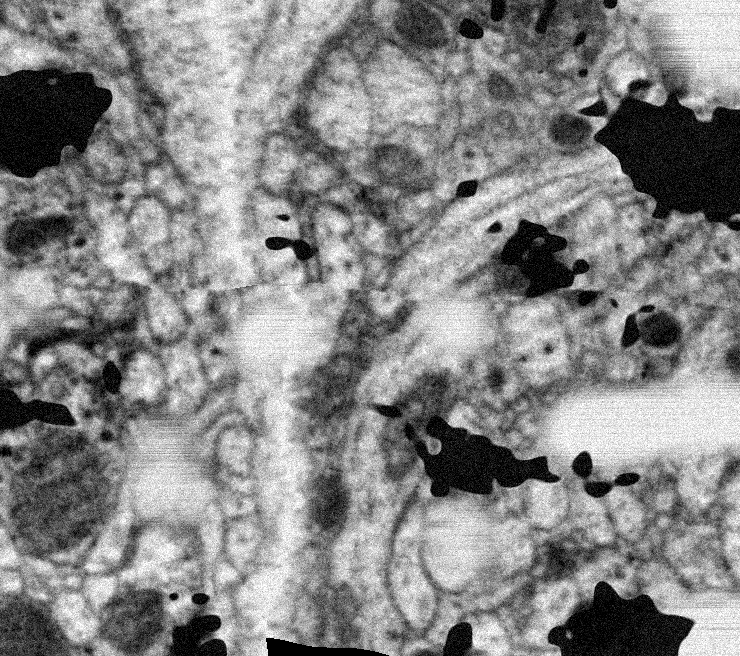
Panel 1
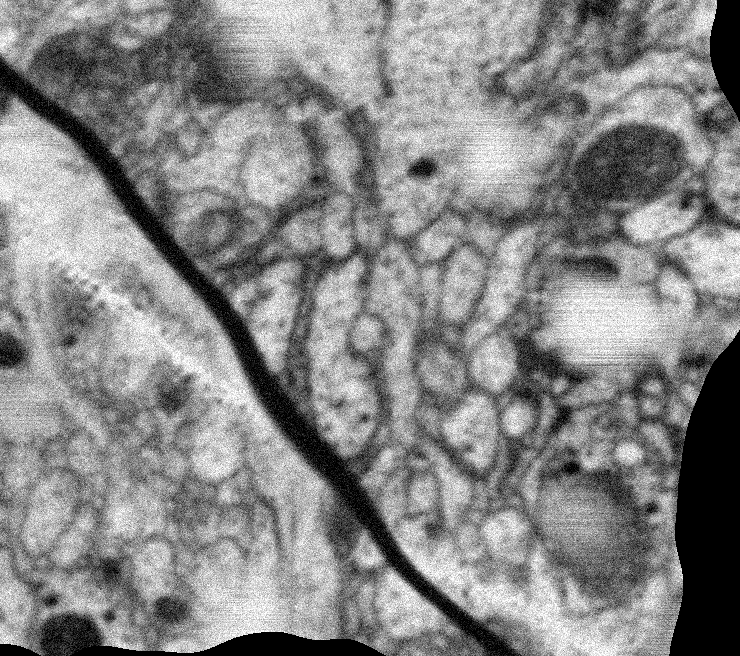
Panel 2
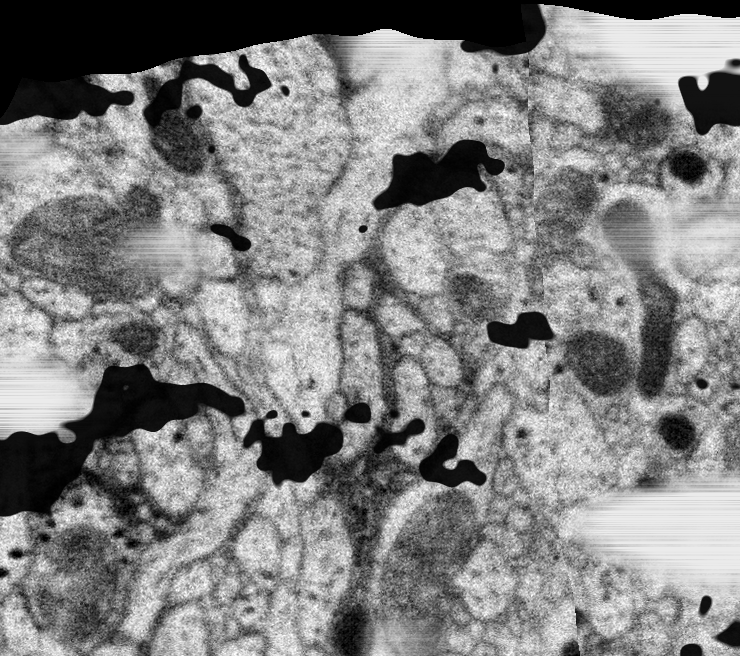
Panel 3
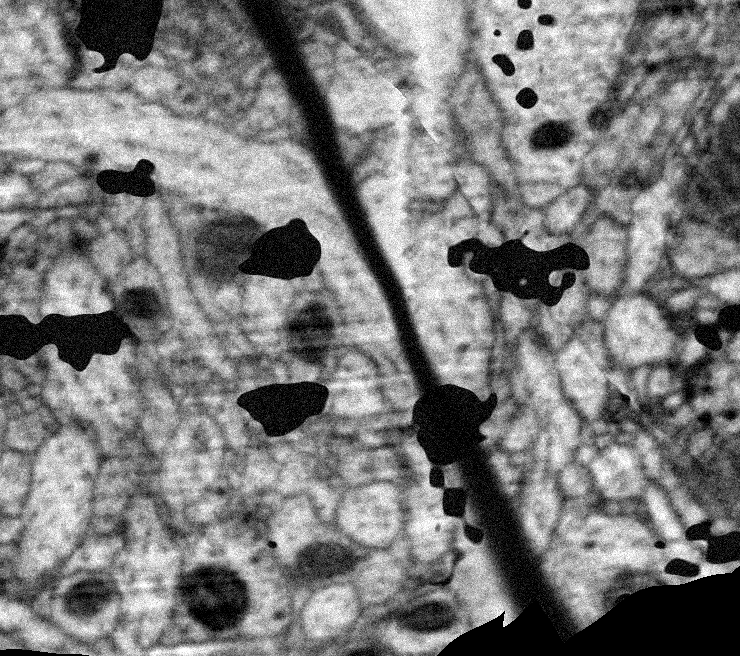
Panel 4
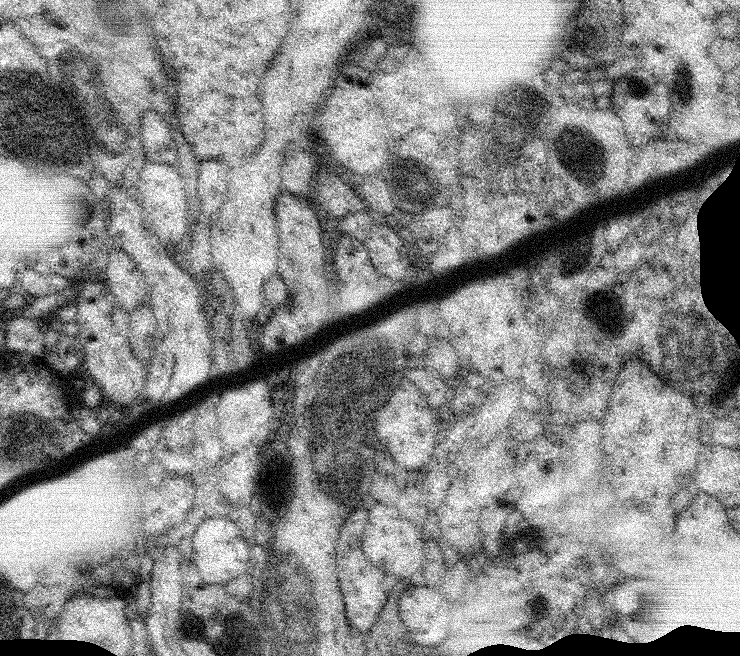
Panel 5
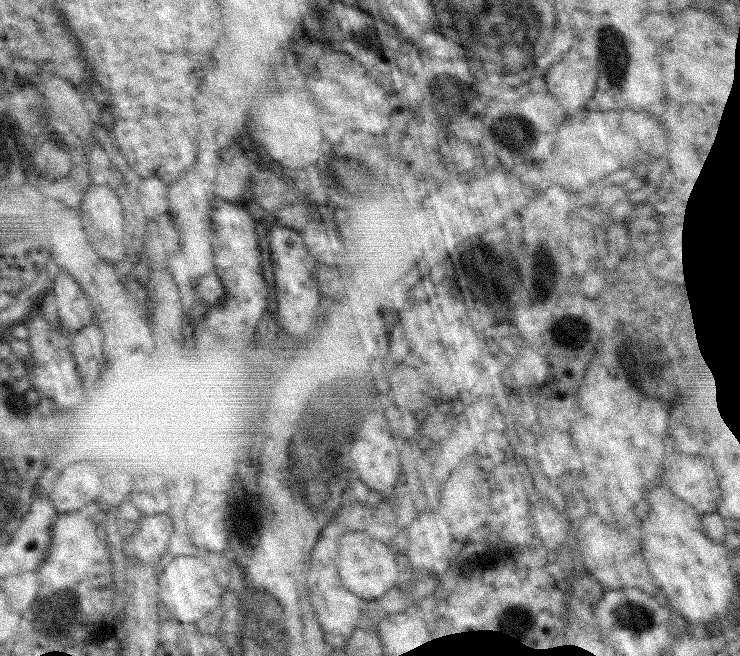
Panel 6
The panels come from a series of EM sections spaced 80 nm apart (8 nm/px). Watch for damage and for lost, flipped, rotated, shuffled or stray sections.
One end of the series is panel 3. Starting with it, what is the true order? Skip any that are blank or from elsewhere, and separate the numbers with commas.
3, 5, 6, 1, 2, 4

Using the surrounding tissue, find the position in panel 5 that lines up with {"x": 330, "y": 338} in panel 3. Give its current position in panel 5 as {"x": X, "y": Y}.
{"x": 271, "y": 221}

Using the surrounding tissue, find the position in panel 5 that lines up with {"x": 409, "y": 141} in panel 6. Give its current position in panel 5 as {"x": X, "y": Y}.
{"x": 473, "y": 146}

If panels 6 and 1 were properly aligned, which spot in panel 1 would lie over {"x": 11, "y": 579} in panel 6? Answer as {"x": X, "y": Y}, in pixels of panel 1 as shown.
{"x": 92, "y": 581}

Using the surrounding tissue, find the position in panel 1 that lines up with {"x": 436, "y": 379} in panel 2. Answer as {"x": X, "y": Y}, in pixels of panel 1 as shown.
{"x": 220, "y": 335}

